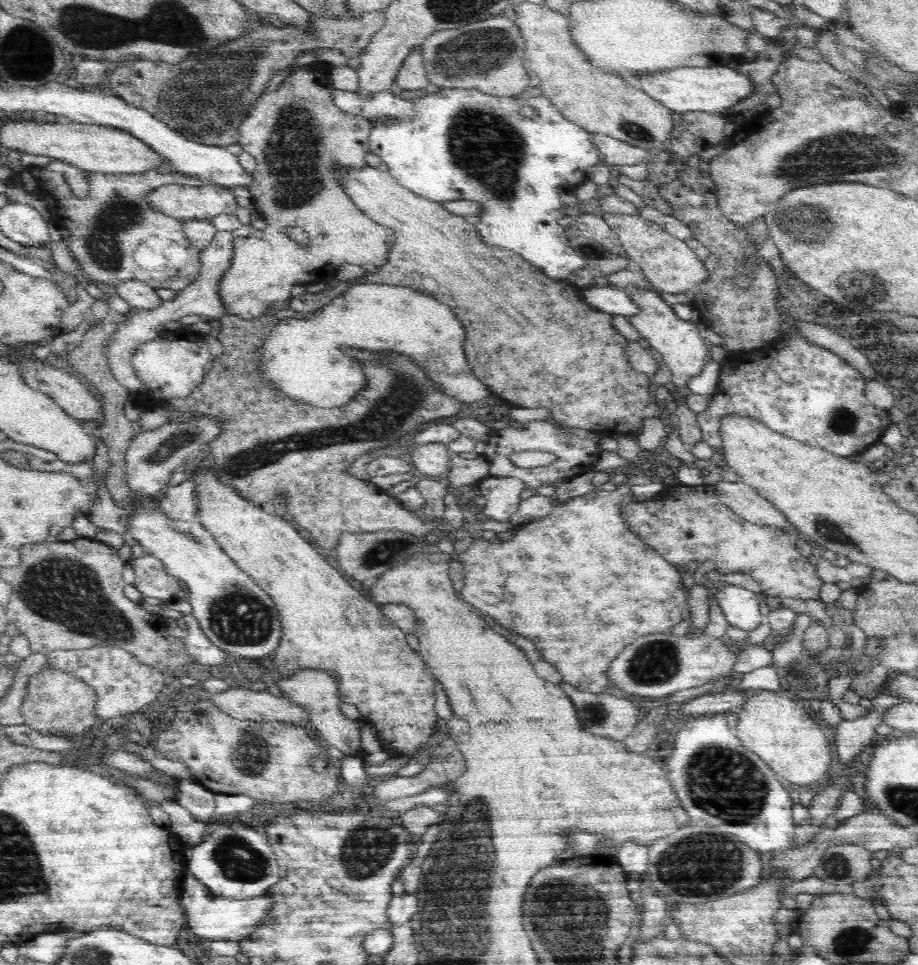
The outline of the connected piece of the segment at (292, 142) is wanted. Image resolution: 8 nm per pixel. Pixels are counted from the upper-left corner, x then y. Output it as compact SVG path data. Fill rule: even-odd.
M302 65L296 72L272 92L265 92L260 98L256 99L256 102L251 106L250 110L245 116L245 120L239 127L239 145L248 154L251 154L256 159L256 168L252 174L253 181L247 187L252 193L254 199L254 211L258 212L265 220L267 227L265 229L258 229L249 237L236 237L234 241L233 257L231 260L231 267L224 273L223 279L219 284L219 297L223 302L225 308L225 314L230 316L239 316L244 320L252 320L258 318L263 314L268 314L272 310L272 304L274 302L284 302L291 298L290 290L292 285L299 284L300 278L304 274L312 274L325 269L328 266L340 266L341 264L374 264L374 266L381 267L388 262L388 254L390 250L394 248L395 244L395 232L393 229L386 228L380 223L372 220L369 216L366 216L351 200L350 197L344 192L343 186L339 184L339 174L345 173L348 169L360 168L366 166L366 155L371 152L369 136L371 130L371 122L363 116L356 114L348 114L343 110L340 110L333 101L332 91L335 88L328 83L325 77L316 76L314 71L309 70L306 65ZM284 228L301 228L308 233L310 237L309 245L302 247L302 245L293 244L291 238L287 241L284 234Z

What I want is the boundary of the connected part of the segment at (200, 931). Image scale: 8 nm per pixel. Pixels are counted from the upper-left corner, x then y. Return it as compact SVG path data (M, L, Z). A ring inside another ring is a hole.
M184 874L184 894L179 901L185 912L186 925L200 938L208 940L232 940L242 941L248 938L252 932L256 932L258 926L264 924L268 914L272 912L272 897L270 893L244 900L223 900L218 898L208 886L197 880L192 874Z

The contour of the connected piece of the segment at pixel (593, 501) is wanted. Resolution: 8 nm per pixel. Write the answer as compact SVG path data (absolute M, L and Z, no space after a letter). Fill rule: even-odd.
M618 484L615 490L604 491L594 489L576 498L571 498L570 502L566 502L564 506L556 506L552 510L552 514L546 520L528 524L528 526L520 526L520 530L516 532L516 536L512 540L505 538L506 542L486 542L486 540L478 540L474 538L471 547L460 553L459 555L452 552L451 560L458 560L464 565L464 588L460 596L469 604L474 604L476 608L480 608L484 614L492 616L496 623L500 622L502 626L506 626L508 630L530 638L543 654L544 660L553 664L555 669L562 675L563 681L575 686L582 692L593 692L594 694L604 694L608 690L612 690L614 685L610 683L606 670L612 662L626 646L632 644L637 638L647 634L659 633L663 630L670 629L680 622L690 621L691 613L687 609L687 596L680 579L679 569L672 563L664 560L662 555L648 546L646 542L642 542L638 534L632 532L624 522L619 513L622 505L629 505L636 502L632 491L624 484Z

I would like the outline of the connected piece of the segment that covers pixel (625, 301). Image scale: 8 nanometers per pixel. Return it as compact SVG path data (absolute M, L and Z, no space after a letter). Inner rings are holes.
M591 285L583 289L581 297L588 306L608 314L622 314L631 317L640 312L640 308L629 297L628 290L622 291L616 286L606 285L597 287Z

